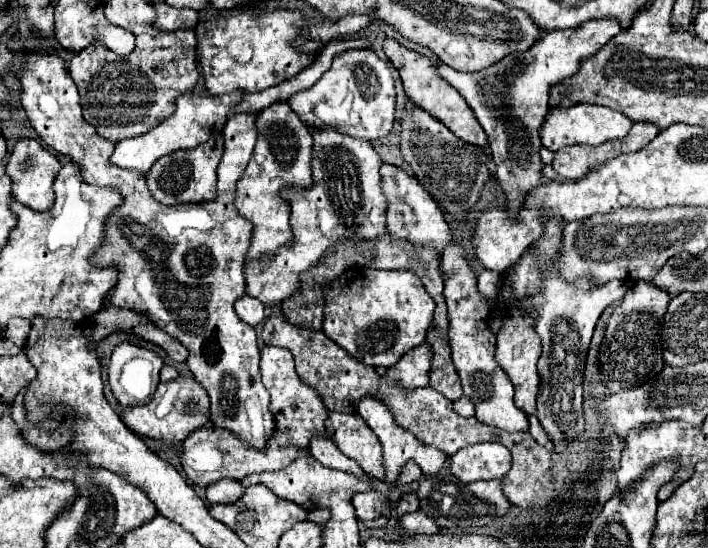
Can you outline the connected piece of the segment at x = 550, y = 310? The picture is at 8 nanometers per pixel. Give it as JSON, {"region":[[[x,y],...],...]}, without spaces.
{"region":[[[547,279],[543,295],[523,299],[519,305],[527,307],[537,321],[537,333],[543,343],[543,355],[539,359],[541,387],[537,395],[537,419],[555,443],[555,451],[563,451],[563,445],[583,435],[583,407],[581,407],[581,383],[589,341],[597,319],[611,305],[623,299],[627,293],[625,281],[607,281],[605,285],[591,287],[587,279],[583,283],[563,283],[563,279]]]}

